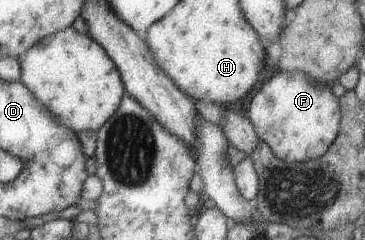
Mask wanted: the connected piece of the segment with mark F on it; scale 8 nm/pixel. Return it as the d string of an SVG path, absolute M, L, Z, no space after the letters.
M276 71L251 101L247 116L257 138L283 162L293 164L315 160L327 152L337 136L340 123L338 98L331 93L331 85L307 76L301 71Z

